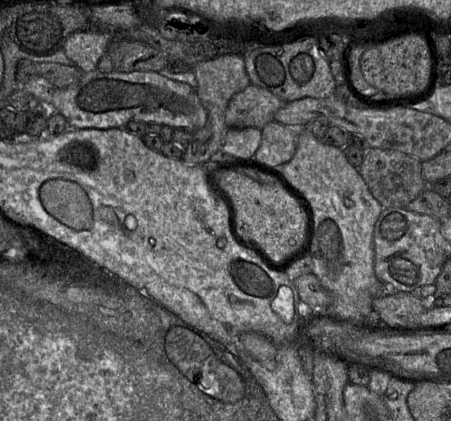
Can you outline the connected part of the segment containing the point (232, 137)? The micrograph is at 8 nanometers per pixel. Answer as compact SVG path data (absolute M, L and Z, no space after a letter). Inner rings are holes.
M229 128L221 152L233 156L234 160L252 160L261 143L261 129Z

